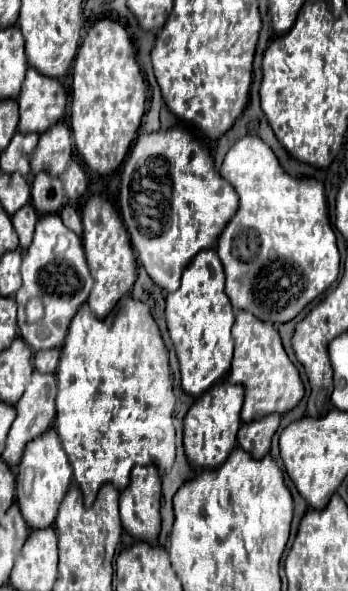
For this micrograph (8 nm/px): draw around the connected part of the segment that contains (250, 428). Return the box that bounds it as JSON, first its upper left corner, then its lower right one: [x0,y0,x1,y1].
[238,413,280,459]

